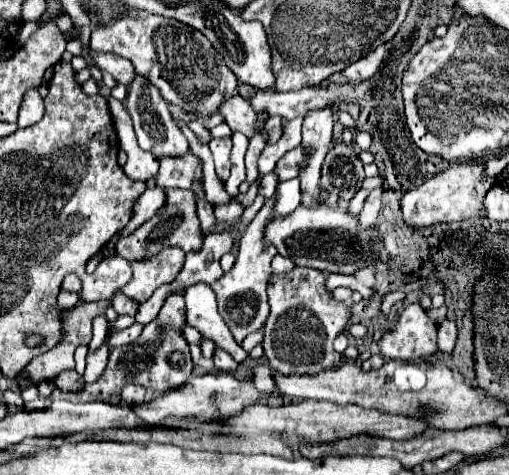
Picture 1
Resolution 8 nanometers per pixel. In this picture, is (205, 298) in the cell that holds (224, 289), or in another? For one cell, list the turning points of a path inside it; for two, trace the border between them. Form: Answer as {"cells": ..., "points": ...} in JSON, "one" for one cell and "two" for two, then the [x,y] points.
{"cells":"two","points":[[211,286],[211,289],[215,292],[218,310],[223,321],[233,334],[234,340],[242,344]]}

